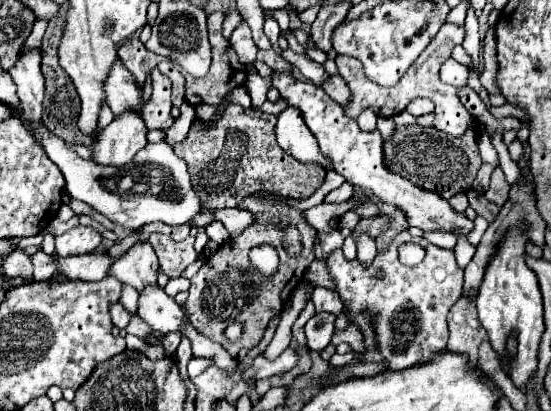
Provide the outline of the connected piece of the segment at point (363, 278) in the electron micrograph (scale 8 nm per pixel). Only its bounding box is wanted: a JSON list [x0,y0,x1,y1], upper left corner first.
[328,232,464,370]

